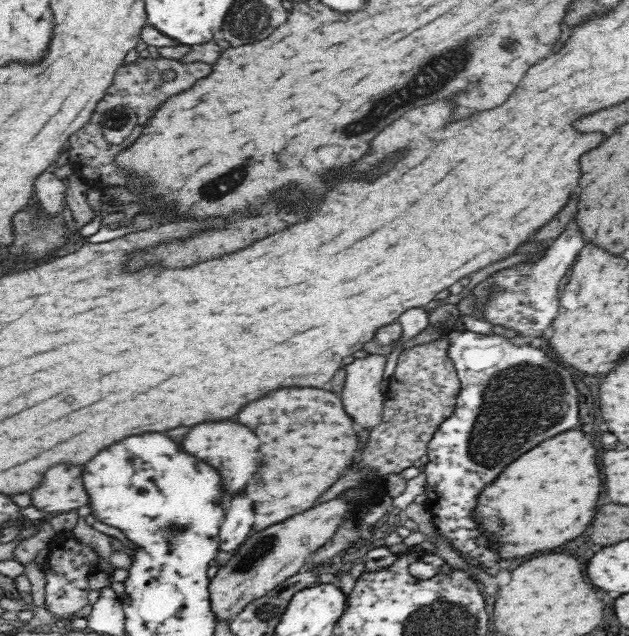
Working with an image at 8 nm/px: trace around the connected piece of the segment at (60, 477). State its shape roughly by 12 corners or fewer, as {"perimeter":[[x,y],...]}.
{"perimeter":[[54,466],[30,494],[52,517],[88,502],[78,466]]}

